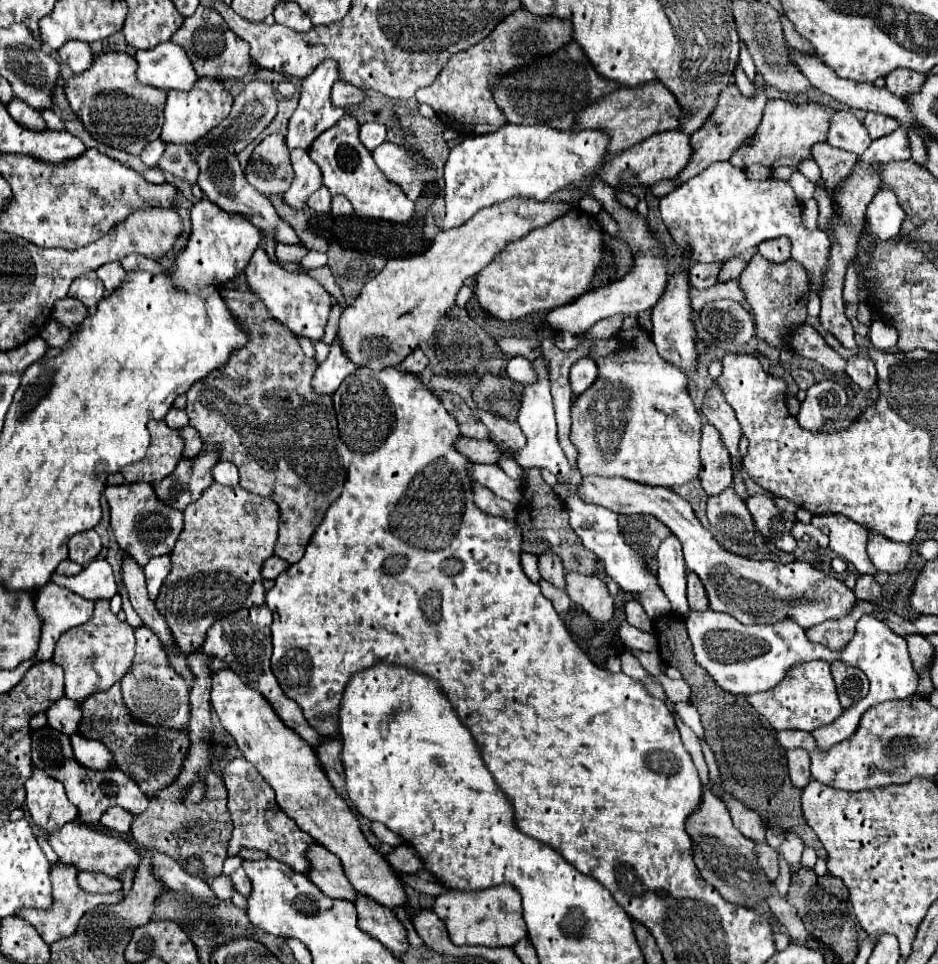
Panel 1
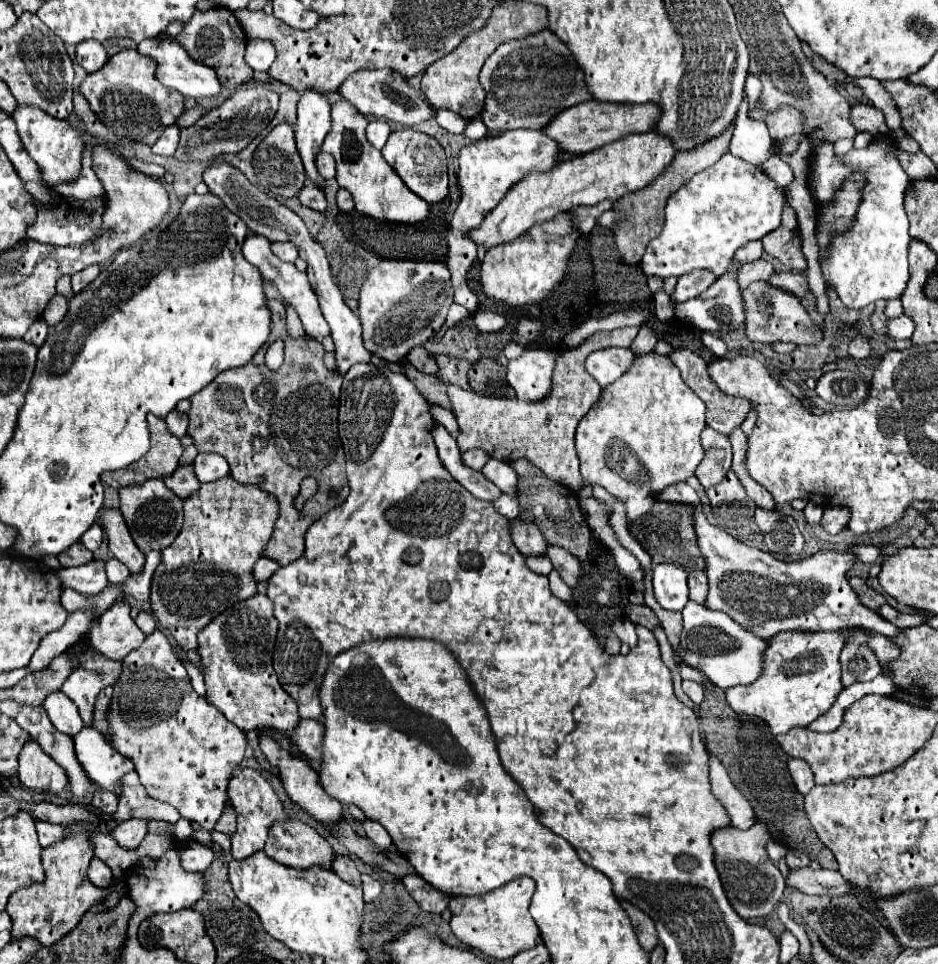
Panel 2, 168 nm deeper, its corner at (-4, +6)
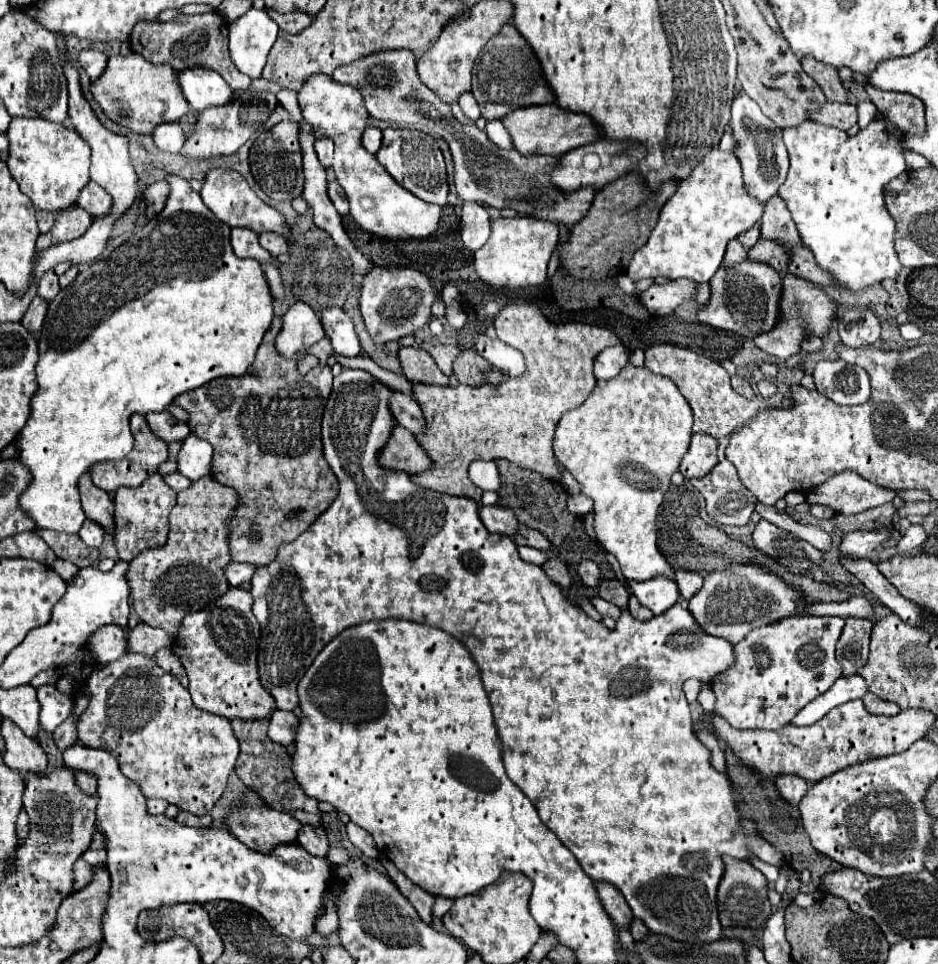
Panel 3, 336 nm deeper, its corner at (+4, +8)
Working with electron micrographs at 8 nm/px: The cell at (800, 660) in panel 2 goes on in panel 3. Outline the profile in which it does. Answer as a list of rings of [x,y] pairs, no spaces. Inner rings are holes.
[[[802,616],[752,630],[734,648],[736,664],[712,680],[716,714],[740,730],[780,730],[790,724],[808,702],[824,694],[842,676],[834,656],[842,628],[844,618]]]

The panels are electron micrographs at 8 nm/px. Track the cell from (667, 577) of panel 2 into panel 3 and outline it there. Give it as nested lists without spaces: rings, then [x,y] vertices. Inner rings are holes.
[[[664,576],[650,578],[648,582],[628,582],[628,586],[640,604],[650,608],[654,614],[662,614],[678,602],[676,582]]]

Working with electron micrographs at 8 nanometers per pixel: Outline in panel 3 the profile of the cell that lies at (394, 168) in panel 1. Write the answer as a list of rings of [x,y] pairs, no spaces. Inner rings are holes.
[[[386,128],[382,134],[382,146],[376,158],[388,170],[388,174],[420,200],[444,206],[448,202],[448,176],[438,142],[430,134],[410,128]]]

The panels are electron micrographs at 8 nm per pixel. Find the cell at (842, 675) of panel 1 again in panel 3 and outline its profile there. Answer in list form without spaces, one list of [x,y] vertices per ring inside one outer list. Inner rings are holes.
[[[848,618],[844,632],[836,644],[836,658],[842,666],[844,676],[858,674],[868,664],[872,622],[860,618]]]

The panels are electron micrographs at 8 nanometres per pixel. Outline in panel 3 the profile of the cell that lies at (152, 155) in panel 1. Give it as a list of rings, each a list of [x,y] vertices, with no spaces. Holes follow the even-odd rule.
[[[172,122],[172,124],[162,124],[154,130],[154,144],[158,150],[162,152],[180,152],[182,144],[184,144],[186,136],[184,136],[184,130],[180,128],[180,124]]]

